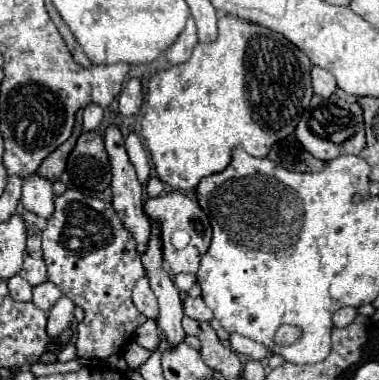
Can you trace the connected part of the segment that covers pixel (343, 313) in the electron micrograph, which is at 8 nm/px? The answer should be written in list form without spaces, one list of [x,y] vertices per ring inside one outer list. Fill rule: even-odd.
[[[340,308],[336,314],[334,314],[334,326],[336,328],[346,328],[354,322],[356,318],[356,308]]]

